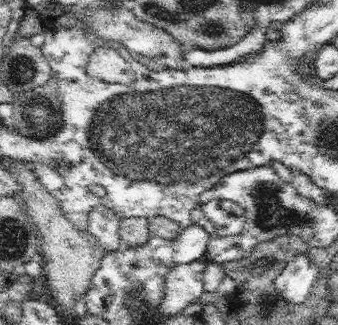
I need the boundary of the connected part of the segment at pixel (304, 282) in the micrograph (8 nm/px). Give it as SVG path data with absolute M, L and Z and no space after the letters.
M300 254L277 277L277 290L292 306L303 304L320 273L321 269L311 257Z

